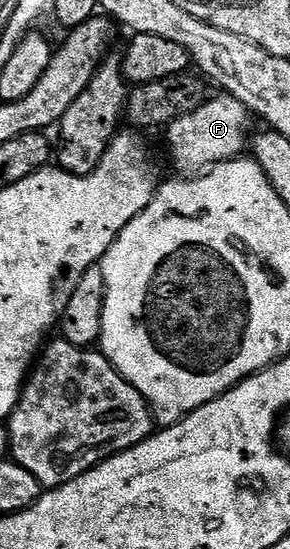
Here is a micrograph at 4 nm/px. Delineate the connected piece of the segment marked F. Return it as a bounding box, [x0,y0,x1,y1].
[165,95,252,175]

